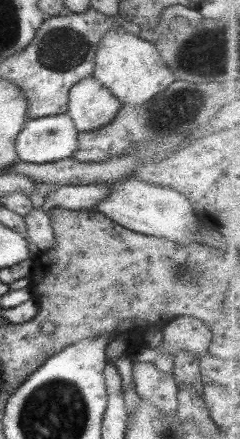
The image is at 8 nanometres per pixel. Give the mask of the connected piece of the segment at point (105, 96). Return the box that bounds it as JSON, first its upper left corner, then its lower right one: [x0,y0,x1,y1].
[67,75,121,132]

